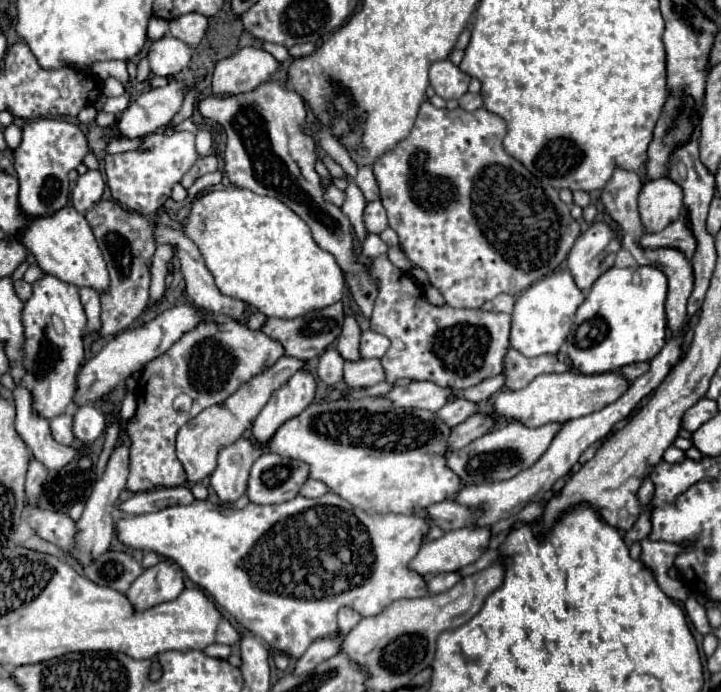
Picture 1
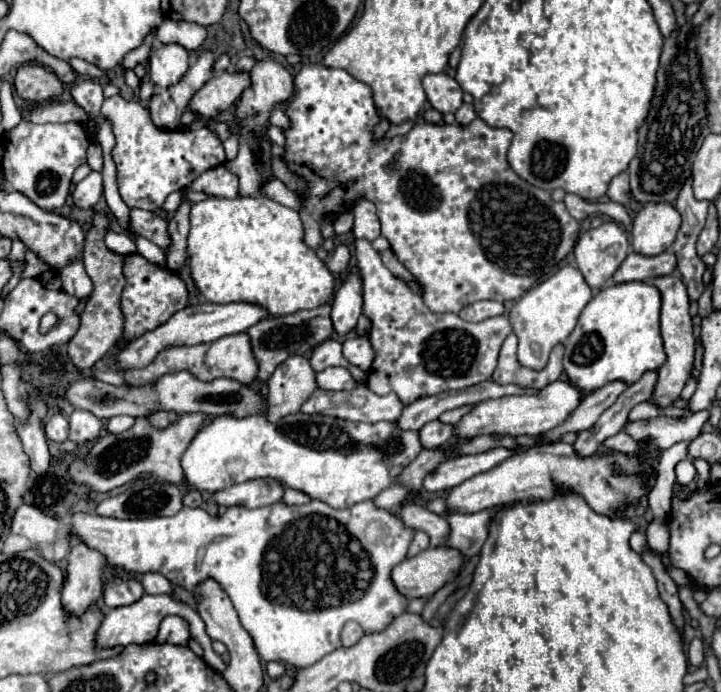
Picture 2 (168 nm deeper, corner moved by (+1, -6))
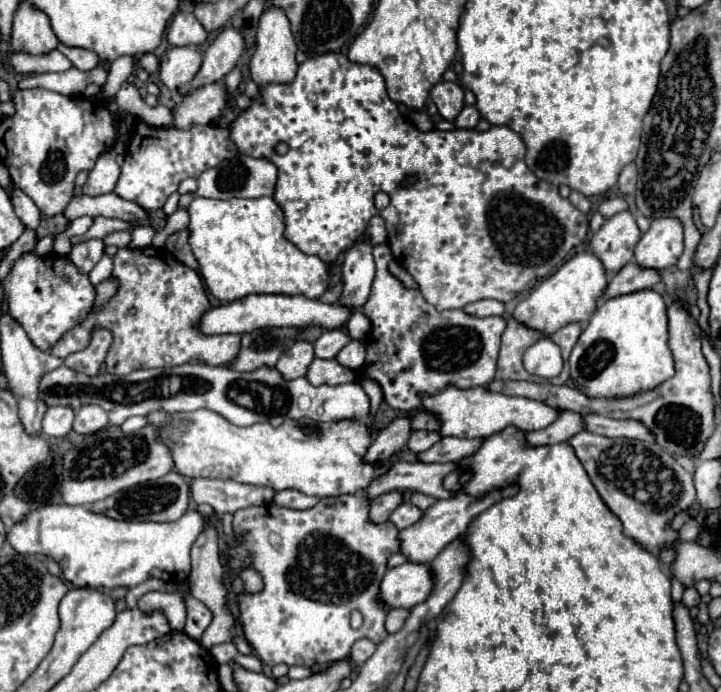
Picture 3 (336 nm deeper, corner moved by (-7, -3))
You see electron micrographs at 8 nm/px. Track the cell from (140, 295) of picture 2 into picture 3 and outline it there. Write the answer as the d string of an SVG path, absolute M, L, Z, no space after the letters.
M145 247L145 249L119 249L113 257L113 277L119 281L117 293L101 307L91 309L91 313L67 331L53 347L51 353L57 357L67 357L85 349L91 341L91 333L95 329L109 329L113 333L113 343L107 355L107 373L111 375L127 375L135 369L151 369L151 367L173 367L189 361L205 363L205 365L229 365L237 357L237 349L241 343L241 335L205 335L201 333L199 321L203 313L209 309L209 299L205 293L205 285L197 271L187 265L175 261L175 257L167 249Z

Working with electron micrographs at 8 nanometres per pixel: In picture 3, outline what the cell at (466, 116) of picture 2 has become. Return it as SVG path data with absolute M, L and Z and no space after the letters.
M463 107L463 111L457 115L455 119L455 127L457 129L473 129L479 121L479 111L475 107Z

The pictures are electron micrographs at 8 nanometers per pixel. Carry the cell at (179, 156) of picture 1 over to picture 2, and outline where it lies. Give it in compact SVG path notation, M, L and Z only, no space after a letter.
M111 96L103 102L101 114L107 116L113 124L113 134L115 134L115 148L111 150L113 162L117 166L117 184L119 184L119 194L123 198L123 202L129 208L141 208L141 210L153 210L159 212L165 198L175 192L175 190L183 190L187 188L197 176L201 176L205 170L215 168L219 164L225 162L225 152L221 146L221 140L207 128L199 128L199 130L159 130L153 126L147 108L143 108L137 102L127 102L121 96Z

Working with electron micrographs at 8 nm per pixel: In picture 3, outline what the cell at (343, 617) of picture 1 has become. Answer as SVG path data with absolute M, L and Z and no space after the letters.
M359 639L359 641L353 645L353 649L351 649L351 659L355 661L357 667L361 667L361 665L373 655L373 651L375 651L375 643L373 643L373 641L369 641L369 639Z

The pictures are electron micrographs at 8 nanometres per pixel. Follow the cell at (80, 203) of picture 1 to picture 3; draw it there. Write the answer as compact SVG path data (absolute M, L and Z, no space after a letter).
M113 149L105 151L99 157L97 165L89 171L87 183L83 185L83 193L85 195L95 197L95 195L103 195L103 193L111 193L113 191L113 187L115 187L115 183L119 179L119 173L121 173L115 157L117 157L117 153Z

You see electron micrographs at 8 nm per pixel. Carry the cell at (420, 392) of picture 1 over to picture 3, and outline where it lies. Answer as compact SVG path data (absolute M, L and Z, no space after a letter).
M187 363L179 367L141 369L123 377L109 373L89 377L69 367L59 367L41 377L37 397L41 397L41 401L45 401L47 407L67 405L75 409L75 391L85 391L85 403L95 403L103 407L109 415L111 425L121 425L131 415L147 415L149 411L155 409L177 413L195 411L201 407L223 415L229 423L239 427L255 423L269 423L277 427L285 419L303 417L309 417L313 421L335 421L335 419L367 419L369 415L369 397L365 395L359 383L313 387L305 377L287 381L281 377L281 373L277 373L275 367L269 369L267 365L251 373L241 373L229 367Z

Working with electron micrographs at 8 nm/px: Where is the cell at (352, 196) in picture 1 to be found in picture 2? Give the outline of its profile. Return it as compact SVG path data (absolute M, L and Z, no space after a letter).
M355 240L355 260L363 280L363 314L371 320L369 340L375 348L373 366L367 372L367 386L375 394L397 394L401 402L411 404L421 396L433 396L447 390L463 390L473 384L485 382L497 368L497 354L503 340L511 334L509 318L495 316L483 322L465 322L457 314L435 314L423 304L423 298L413 292L407 282L399 280L391 274L391 270L381 262L377 250L371 246L369 240Z

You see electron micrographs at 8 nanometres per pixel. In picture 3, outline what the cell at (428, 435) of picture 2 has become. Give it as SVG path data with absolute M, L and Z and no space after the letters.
M413 431L409 441L407 441L407 449L411 453L421 453L427 451L431 445L435 445L441 439L441 435L437 431Z

